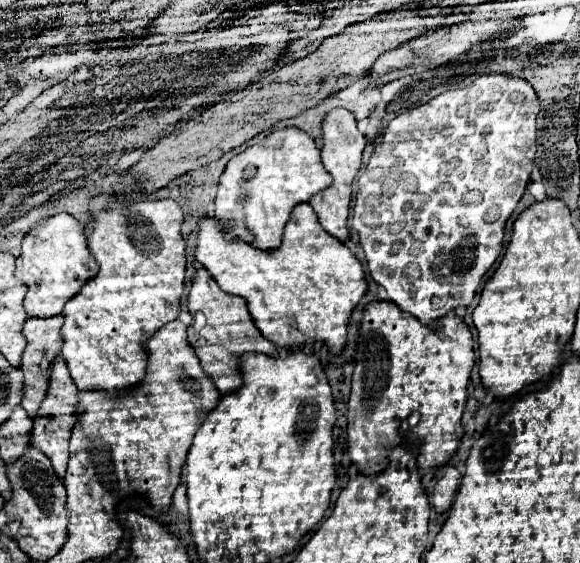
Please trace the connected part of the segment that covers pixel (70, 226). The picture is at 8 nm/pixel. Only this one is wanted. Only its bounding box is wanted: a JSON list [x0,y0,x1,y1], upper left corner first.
[16,213,98,317]

